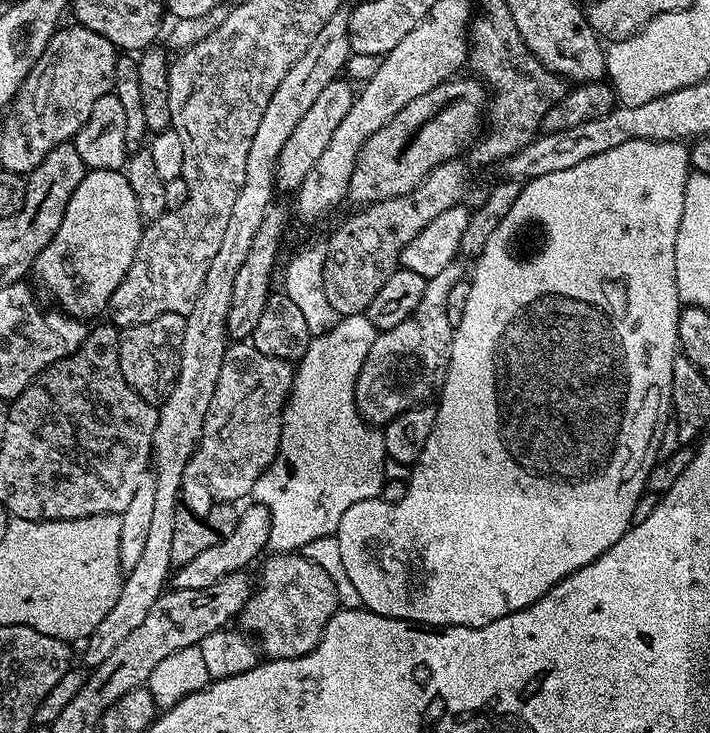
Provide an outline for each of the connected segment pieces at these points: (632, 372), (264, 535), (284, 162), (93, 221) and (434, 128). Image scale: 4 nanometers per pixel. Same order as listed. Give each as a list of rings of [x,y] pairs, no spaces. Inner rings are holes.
[[[627,140],[622,142],[622,146],[614,146],[614,150],[606,150],[602,154],[594,154],[594,158],[586,158],[586,162],[578,162],[578,166],[570,166],[570,170],[557,170],[554,174],[542,174],[542,178],[534,178],[527,181],[521,187],[518,199],[514,201],[514,206],[510,206],[510,214],[502,218],[498,230],[490,234],[486,242],[486,250],[475,257],[476,273],[470,276],[472,285],[470,286],[470,298],[466,298],[466,310],[462,313],[462,322],[454,325],[452,333],[452,359],[448,362],[448,375],[444,377],[444,386],[438,393],[438,401],[435,405],[436,421],[434,430],[430,430],[430,438],[426,438],[426,446],[422,446],[422,454],[416,459],[414,467],[411,469],[412,476],[407,477],[408,489],[402,498],[402,502],[397,504],[385,504],[379,499],[367,500],[366,502],[354,502],[346,514],[342,514],[342,522],[338,522],[338,530],[334,537],[336,552],[340,555],[340,564],[344,567],[344,576],[348,579],[350,587],[356,591],[356,596],[361,605],[374,614],[389,616],[395,620],[410,620],[414,624],[421,626],[443,626],[445,624],[457,624],[458,626],[486,626],[498,618],[506,618],[506,614],[514,614],[518,610],[528,608],[534,602],[541,600],[562,578],[574,574],[574,570],[582,570],[594,558],[598,558],[622,534],[626,534],[632,527],[632,515],[634,506],[638,506],[640,497],[644,495],[648,486],[648,475],[650,470],[656,465],[660,455],[660,443],[662,434],[670,422],[672,414],[672,362],[678,355],[678,318],[682,311],[682,305],[678,298],[678,286],[676,285],[676,275],[674,274],[674,246],[676,245],[676,235],[678,226],[682,218],[682,202],[684,201],[684,191],[686,182],[690,175],[690,148],[687,143],[679,140]],[[531,224],[537,224],[544,231],[544,245],[540,252],[533,256],[528,256],[523,260],[520,256],[512,253],[512,239],[519,234],[523,228],[528,228]]]
[[[255,502],[248,503],[243,505],[245,508],[241,510],[236,525],[229,530],[225,540],[224,537],[217,539],[216,544],[210,546],[210,550],[202,550],[202,554],[197,554],[192,561],[179,565],[173,571],[170,577],[172,588],[202,590],[206,586],[214,586],[218,578],[226,578],[226,574],[245,571],[251,560],[259,561],[265,555],[270,538],[270,510]]]
[[[344,78],[332,80],[326,86],[326,90],[322,90],[322,94],[318,94],[314,106],[310,106],[310,110],[306,110],[302,122],[298,122],[298,126],[294,126],[286,146],[282,146],[282,154],[278,154],[276,187],[281,193],[292,194],[302,186],[307,172],[313,168],[314,161],[326,150],[330,137],[334,135],[334,130],[340,125],[342,118],[346,118],[346,114],[350,114],[353,99],[353,85]]]
[[[85,171],[78,190],[66,206],[62,226],[58,234],[38,254],[34,276],[48,287],[59,307],[68,315],[89,318],[105,311],[108,299],[118,290],[118,282],[126,278],[130,262],[138,250],[142,221],[138,214],[138,202],[130,191],[123,171]]]
[[[453,78],[434,86],[422,98],[414,98],[378,134],[370,134],[358,154],[358,160],[354,162],[354,172],[350,174],[347,199],[353,200],[356,206],[377,204],[383,200],[389,200],[392,196],[405,196],[414,191],[421,182],[430,174],[432,168],[445,164],[448,160],[457,159],[464,147],[471,145],[481,135],[486,124],[486,109],[490,104],[490,92],[479,79],[460,80]]]

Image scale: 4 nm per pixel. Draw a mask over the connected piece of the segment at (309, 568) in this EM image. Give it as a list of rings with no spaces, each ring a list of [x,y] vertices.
[[[277,552],[269,555],[259,565],[260,580],[258,576],[251,598],[240,611],[239,627],[258,641],[259,651],[269,660],[289,660],[313,652],[326,630],[326,622],[330,622],[342,604],[331,574],[304,555],[308,554]]]

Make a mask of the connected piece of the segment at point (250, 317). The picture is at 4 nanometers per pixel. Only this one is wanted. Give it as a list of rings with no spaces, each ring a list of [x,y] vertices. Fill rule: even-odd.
[[[273,202],[268,208],[258,231],[254,234],[254,246],[250,246],[250,254],[246,254],[246,262],[242,262],[241,269],[234,276],[234,294],[230,302],[230,314],[228,315],[228,334],[233,341],[247,341],[254,334],[254,326],[262,318],[263,307],[266,306],[268,297],[271,295],[272,272],[280,252],[282,238],[290,220],[290,210]]]

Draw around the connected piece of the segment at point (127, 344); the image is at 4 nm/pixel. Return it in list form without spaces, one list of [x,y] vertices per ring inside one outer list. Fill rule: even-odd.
[[[158,314],[150,322],[121,331],[118,362],[122,366],[122,378],[146,402],[159,406],[170,394],[182,362],[182,334],[186,334],[186,316],[182,314]]]

